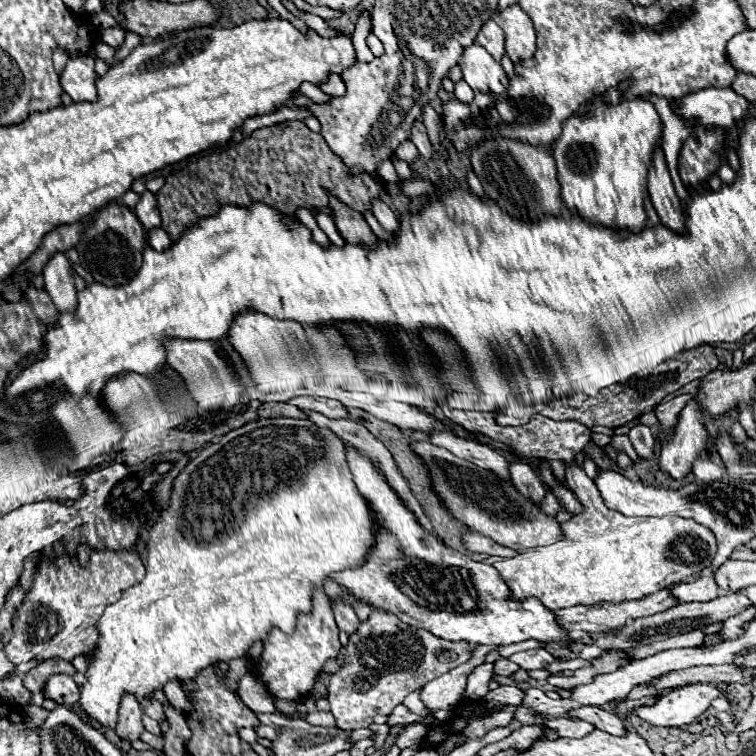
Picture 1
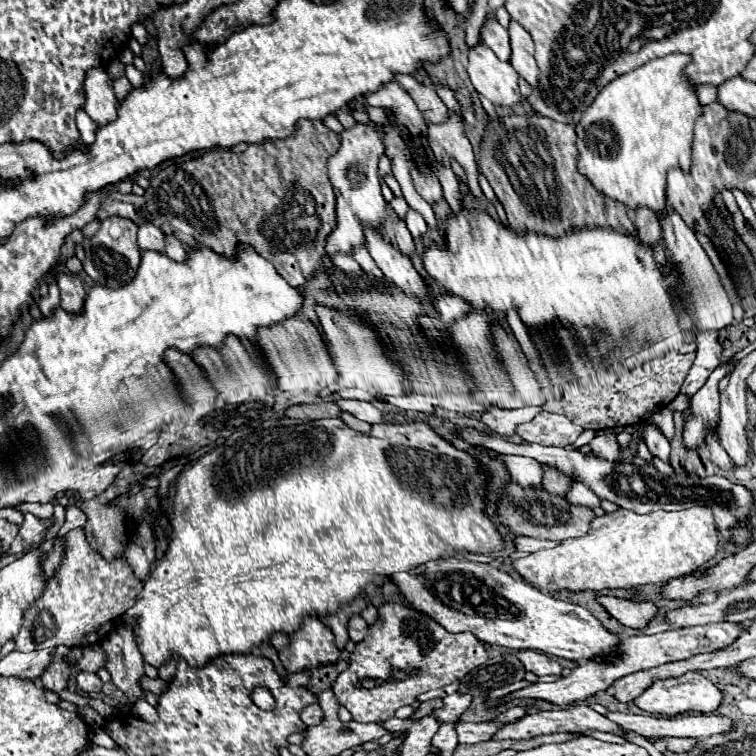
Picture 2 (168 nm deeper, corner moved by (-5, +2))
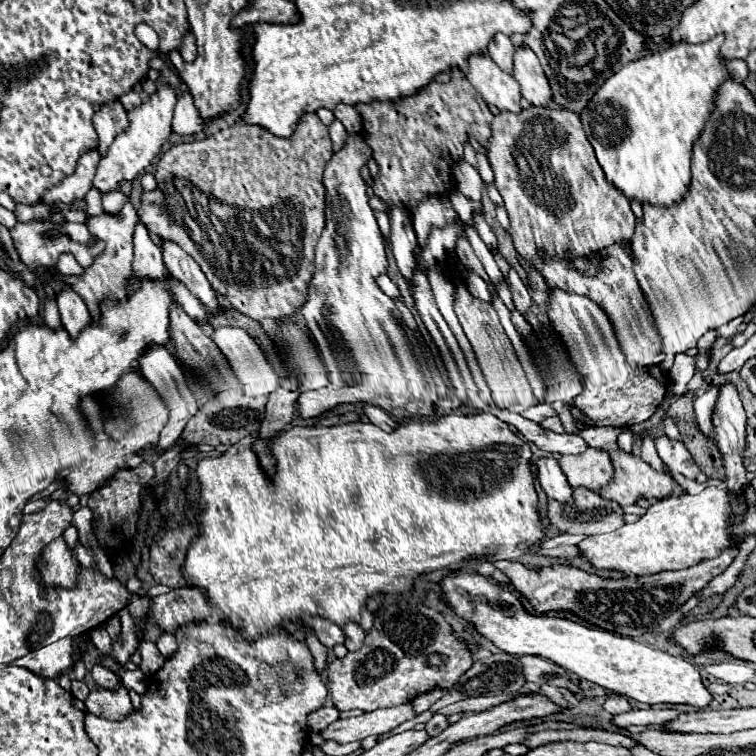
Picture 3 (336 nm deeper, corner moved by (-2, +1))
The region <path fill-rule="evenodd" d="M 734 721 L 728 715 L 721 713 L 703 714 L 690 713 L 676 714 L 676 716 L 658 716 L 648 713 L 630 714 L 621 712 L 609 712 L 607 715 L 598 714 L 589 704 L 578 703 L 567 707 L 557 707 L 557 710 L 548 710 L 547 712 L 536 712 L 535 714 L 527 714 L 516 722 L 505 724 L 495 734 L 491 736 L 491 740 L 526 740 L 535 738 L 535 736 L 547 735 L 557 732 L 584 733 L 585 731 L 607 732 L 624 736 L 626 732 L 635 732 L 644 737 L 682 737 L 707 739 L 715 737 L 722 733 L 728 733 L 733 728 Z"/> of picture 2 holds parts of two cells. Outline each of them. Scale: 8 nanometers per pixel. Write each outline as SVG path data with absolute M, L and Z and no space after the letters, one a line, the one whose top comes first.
M578 703L567 707L557 707L557 710L548 710L547 712L536 712L535 714L527 714L516 722L505 724L495 734L491 736L491 740L526 740L535 738L535 736L547 735L557 732L572 732L584 733L585 731L607 732L610 734L617 734L624 736L628 730L609 720L607 715L598 714L589 704Z
M609 712L609 720L616 722L625 730L635 732L644 737L682 737L707 739L733 728L734 721L721 713L676 714L676 716L658 716L648 713L630 714Z

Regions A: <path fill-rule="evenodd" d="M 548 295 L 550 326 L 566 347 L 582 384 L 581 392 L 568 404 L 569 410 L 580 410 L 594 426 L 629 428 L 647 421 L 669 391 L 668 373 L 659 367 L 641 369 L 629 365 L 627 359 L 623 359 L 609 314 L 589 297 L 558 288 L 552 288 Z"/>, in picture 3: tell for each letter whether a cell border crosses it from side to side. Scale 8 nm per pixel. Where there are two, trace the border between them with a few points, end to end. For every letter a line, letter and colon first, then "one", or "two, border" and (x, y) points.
A: one

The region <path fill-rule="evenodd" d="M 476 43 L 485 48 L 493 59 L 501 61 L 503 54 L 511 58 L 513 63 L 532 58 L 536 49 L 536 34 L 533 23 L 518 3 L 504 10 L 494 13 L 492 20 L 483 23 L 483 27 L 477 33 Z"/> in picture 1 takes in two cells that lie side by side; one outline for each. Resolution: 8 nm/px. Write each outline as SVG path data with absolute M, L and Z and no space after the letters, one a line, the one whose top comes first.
M518 3L494 13L492 18L505 36L505 51L513 63L532 58L536 49L533 23Z
M487 20L477 33L476 43L485 48L493 59L501 61L505 51L505 36L502 28L493 20Z

